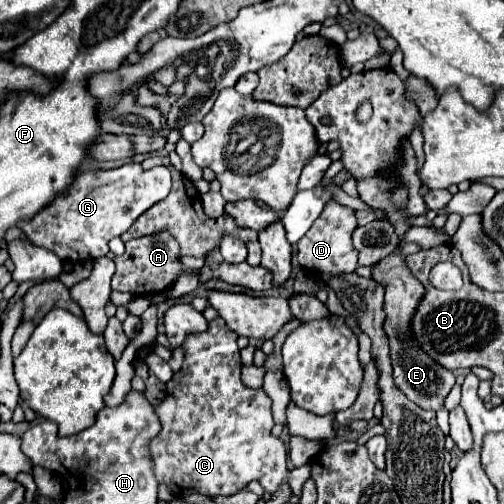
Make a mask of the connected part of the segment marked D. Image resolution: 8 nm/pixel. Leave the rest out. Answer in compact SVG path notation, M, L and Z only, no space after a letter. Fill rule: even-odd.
M329 202L325 206L325 210L321 212L321 216L313 222L309 232L297 244L299 264L303 268L315 272L323 282L329 282L329 278L333 278L333 276L355 272L357 258L359 258L359 252L353 248L353 242L351 242L351 234L355 228L357 228L355 210L341 206L337 202Z

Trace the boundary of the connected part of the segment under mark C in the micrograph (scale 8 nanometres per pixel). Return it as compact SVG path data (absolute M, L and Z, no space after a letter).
M223 318L209 322L209 330L187 336L183 368L167 382L167 396L155 408L163 430L151 442L155 476L167 484L175 496L189 494L229 496L245 488L251 480L259 480L265 492L275 492L283 478L289 480L297 498L305 480L309 480L309 464L287 470L287 450L279 438L271 434L275 426L271 414L271 398L263 390L247 388L241 382L241 356L237 334L227 328Z

